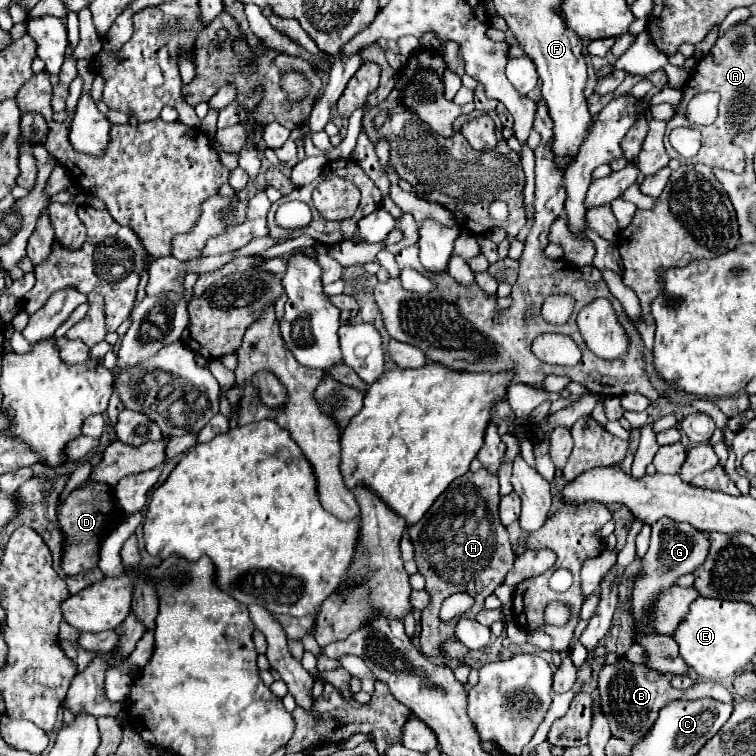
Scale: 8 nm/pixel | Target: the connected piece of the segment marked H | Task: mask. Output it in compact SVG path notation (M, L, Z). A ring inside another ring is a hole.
M485 468L467 472L449 484L421 522L407 528L415 546L417 568L427 580L425 590L431 598L429 606L421 612L421 652L425 656L441 656L443 640L453 638L453 622L441 622L439 618L441 602L453 592L467 592L475 598L475 604L469 610L471 618L475 618L477 612L483 610L483 600L503 584L505 574L513 566L515 552L509 544L507 530L497 516L499 498L497 476Z

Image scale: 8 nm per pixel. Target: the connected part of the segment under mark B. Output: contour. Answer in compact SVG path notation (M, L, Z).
M619 656L615 664L603 666L599 672L597 692L599 692L599 708L601 708L601 714L609 720L611 734L625 740L629 746L633 746L647 736L647 732L657 720L659 710L673 700L695 700L695 698L707 696L721 702L733 702L733 696L719 682L705 680L705 684L695 686L695 690L683 692L671 686L671 678L673 674L661 674L655 670L649 670L645 664L631 664L623 656Z

